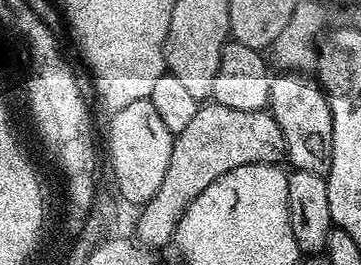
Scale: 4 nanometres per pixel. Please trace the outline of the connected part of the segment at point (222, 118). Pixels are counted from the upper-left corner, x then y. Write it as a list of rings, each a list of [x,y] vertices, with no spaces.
[[[203,102],[196,109],[192,122],[174,136],[164,181],[160,181],[160,189],[156,189],[154,196],[139,210],[142,212],[138,215],[137,242],[143,247],[161,249],[169,239],[171,242],[175,238],[178,222],[184,217],[188,205],[192,205],[212,181],[224,177],[224,173],[232,173],[237,167],[257,163],[278,165],[285,159],[284,135],[269,110],[228,109],[228,105]]]

